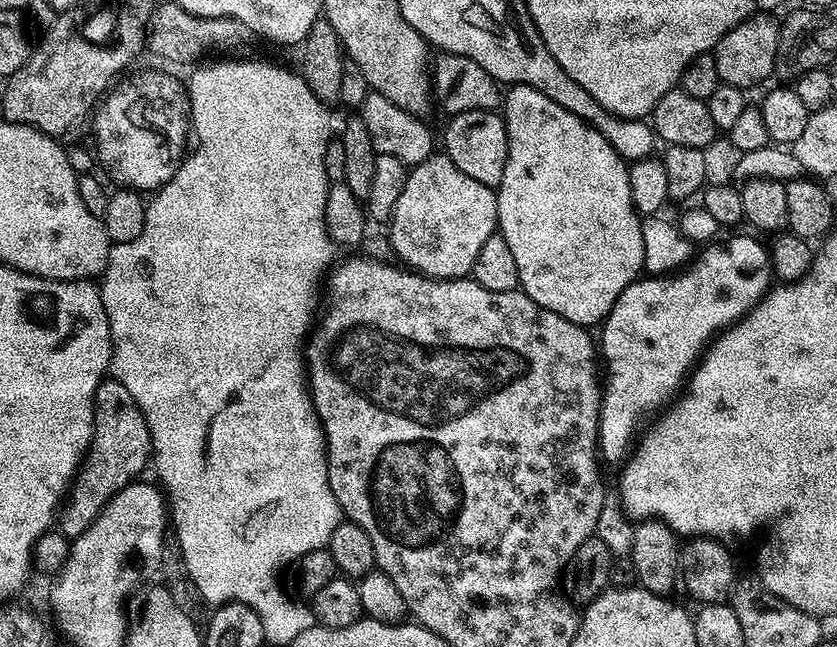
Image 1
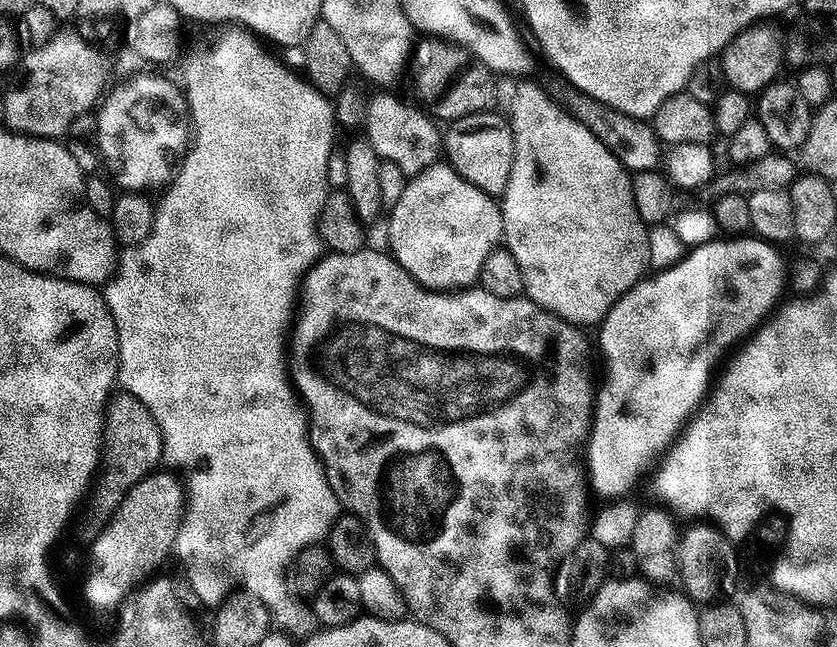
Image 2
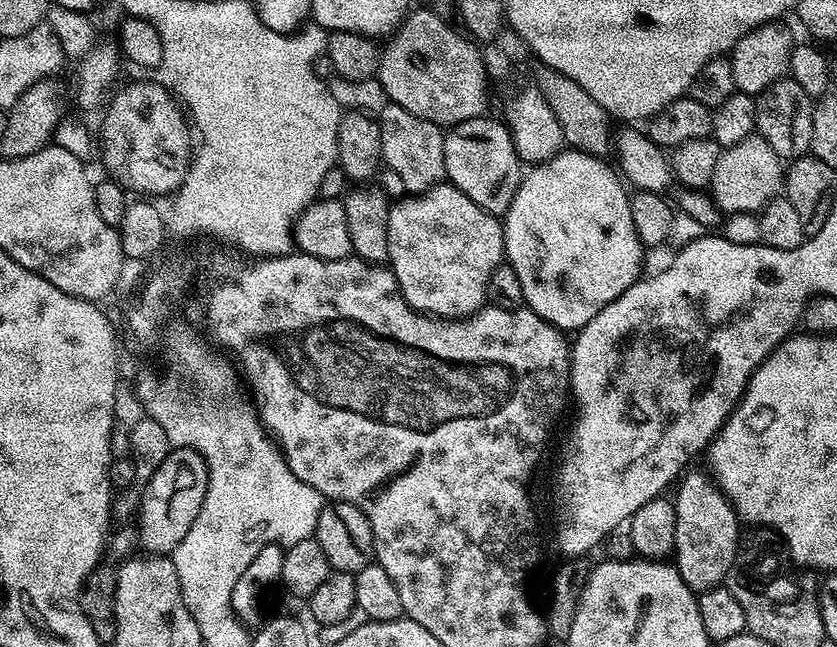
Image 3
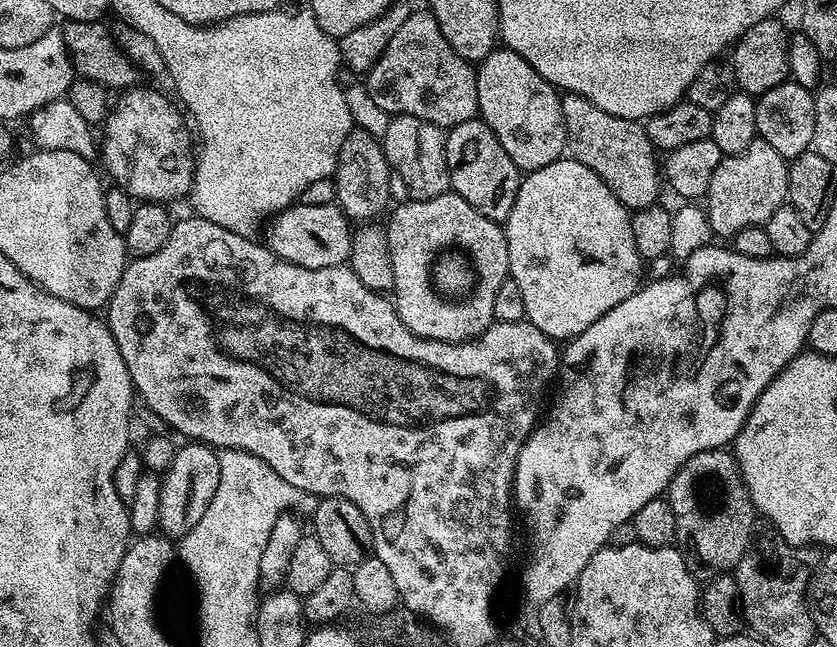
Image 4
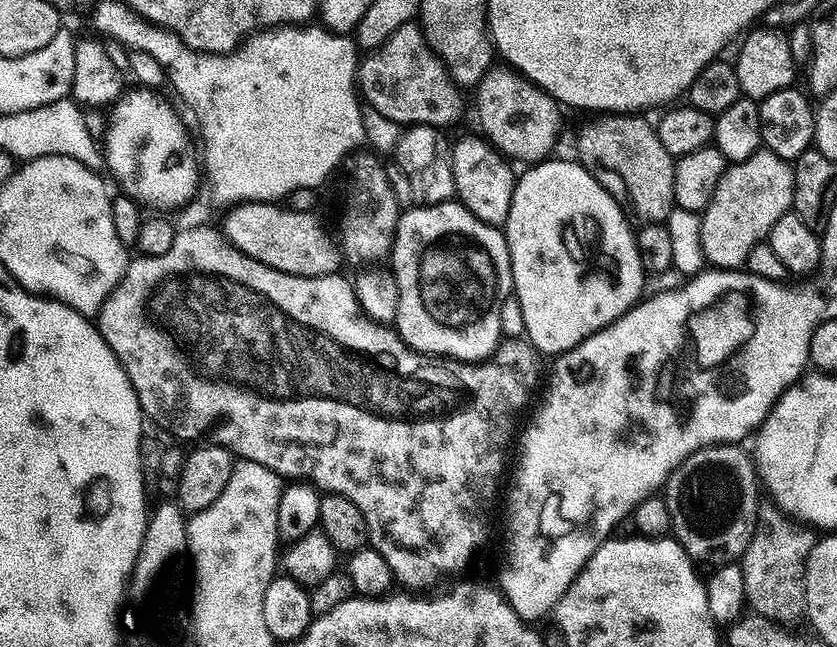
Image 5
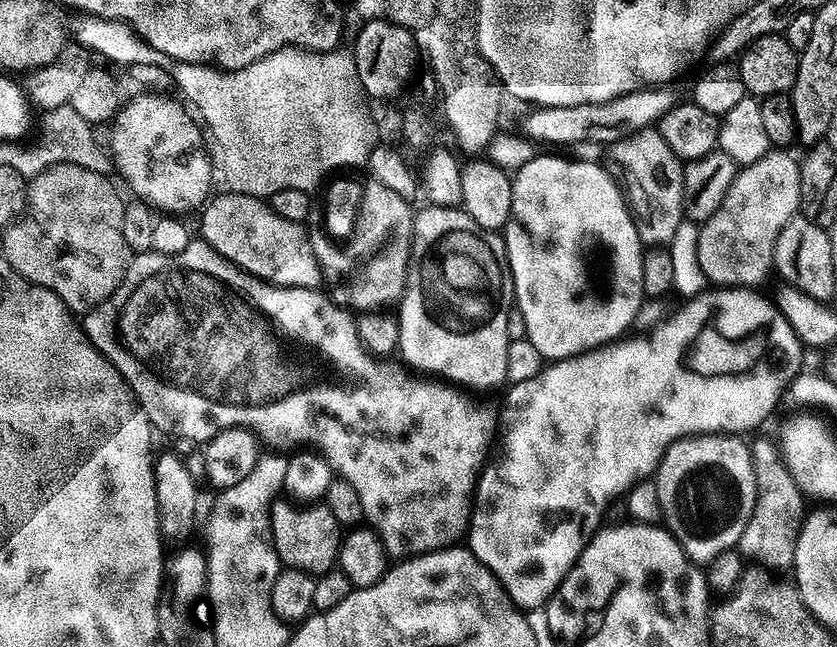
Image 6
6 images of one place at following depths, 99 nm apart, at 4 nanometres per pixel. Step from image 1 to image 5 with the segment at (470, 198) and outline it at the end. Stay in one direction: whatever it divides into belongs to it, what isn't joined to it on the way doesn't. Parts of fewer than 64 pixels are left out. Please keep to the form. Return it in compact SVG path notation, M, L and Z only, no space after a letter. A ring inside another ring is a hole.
M455 199L447 200L442 204L421 204L403 209L398 218L396 236L393 239L391 262L390 271L398 282L398 314L394 321L394 328L395 331L400 333L400 337L404 339L404 343L409 348L413 348L416 352L423 352L425 357L428 358L447 358L449 360L459 360L465 364L479 364L495 357L501 347L500 340L502 341L500 330L502 326L502 318L500 317L502 302L506 302L506 298L513 295L514 292L512 263L508 253L508 238L497 225L487 224L478 218L474 218L474 214L470 214L470 210L466 210L466 206Z

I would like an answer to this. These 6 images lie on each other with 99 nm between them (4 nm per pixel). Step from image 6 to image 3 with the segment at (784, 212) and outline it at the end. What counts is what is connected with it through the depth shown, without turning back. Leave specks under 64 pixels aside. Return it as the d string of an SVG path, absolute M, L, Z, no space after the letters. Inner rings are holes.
M758 134L742 138L742 142L723 149L718 163L714 165L714 178L710 185L710 195L721 213L759 213L765 204L777 199L784 186L785 161L776 153L774 146Z

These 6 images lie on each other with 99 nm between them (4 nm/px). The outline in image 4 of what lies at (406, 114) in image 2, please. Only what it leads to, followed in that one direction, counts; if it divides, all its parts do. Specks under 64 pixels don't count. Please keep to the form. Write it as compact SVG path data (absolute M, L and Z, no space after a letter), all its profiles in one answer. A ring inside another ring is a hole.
M400 115L391 119L381 139L385 158L391 169L402 175L408 195L416 201L428 201L451 189L449 168L445 161L445 131L413 115Z

